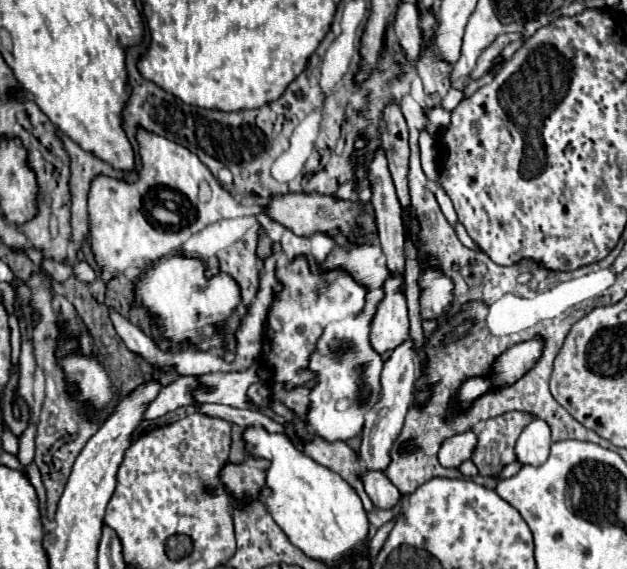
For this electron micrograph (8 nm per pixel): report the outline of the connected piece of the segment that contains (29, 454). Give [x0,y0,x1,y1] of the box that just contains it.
[18,421,34,473]

